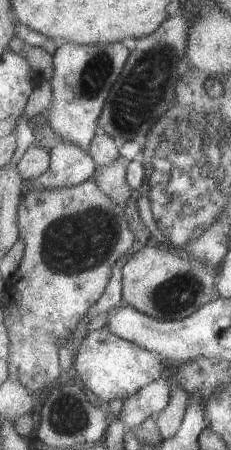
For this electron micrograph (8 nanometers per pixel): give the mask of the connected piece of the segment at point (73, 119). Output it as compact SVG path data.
M121 41L93 45L60 43L54 54L55 74L50 79L54 93L48 113L51 128L55 130L55 134L59 134L63 142L71 142L90 150L91 142L100 132L99 118L131 52Z

